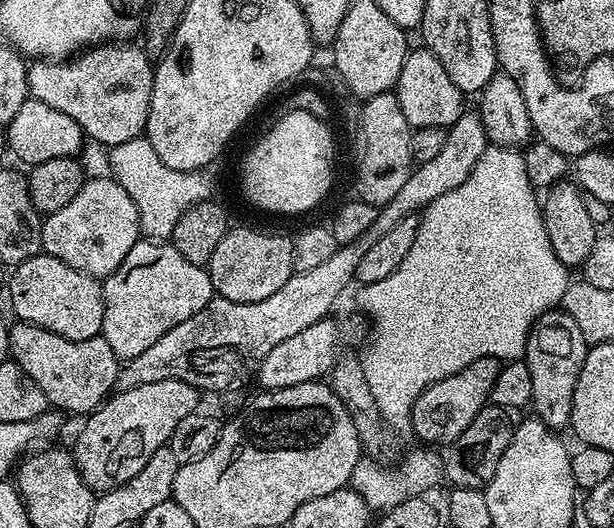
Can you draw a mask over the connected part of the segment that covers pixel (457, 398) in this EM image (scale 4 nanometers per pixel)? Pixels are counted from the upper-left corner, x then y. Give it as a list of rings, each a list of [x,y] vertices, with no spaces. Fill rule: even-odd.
[[[483,356],[466,370],[458,370],[458,374],[450,374],[450,378],[442,378],[442,382],[434,382],[414,402],[410,417],[410,428],[416,431],[417,441],[428,446],[447,446],[474,422],[478,410],[489,403],[490,393],[494,382],[498,378],[502,364],[494,356]],[[425,440],[425,441],[424,441]]]

